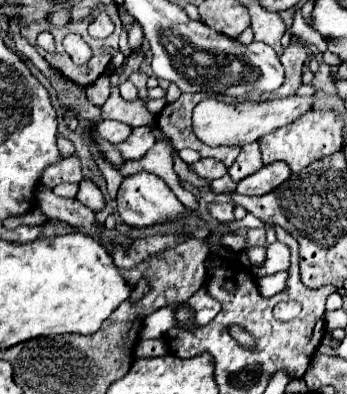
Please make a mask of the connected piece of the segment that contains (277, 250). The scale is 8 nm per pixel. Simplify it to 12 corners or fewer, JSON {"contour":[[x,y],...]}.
{"contour":[[282,242],[268,246],[266,260],[252,274],[270,276],[290,266],[290,248]]}

